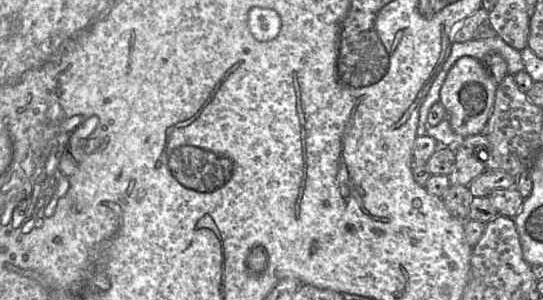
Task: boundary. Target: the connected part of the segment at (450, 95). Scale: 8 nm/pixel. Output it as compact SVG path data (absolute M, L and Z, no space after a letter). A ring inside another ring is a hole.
M461 57L451 67L441 87L439 102L445 107L445 119L460 138L484 133L497 86L485 65L473 57Z

